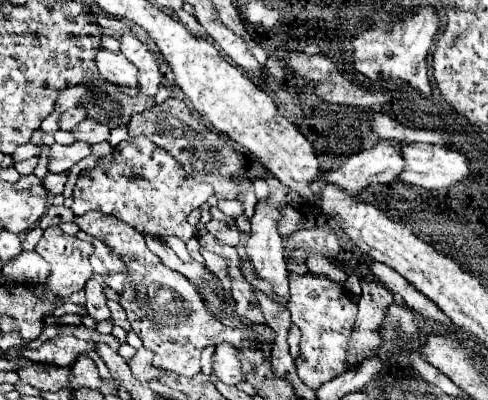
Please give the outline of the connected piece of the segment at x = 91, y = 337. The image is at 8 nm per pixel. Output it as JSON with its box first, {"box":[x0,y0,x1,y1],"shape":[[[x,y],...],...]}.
{"box":[19,324,119,366],"shape":[[[59,324],[57,336],[49,338],[43,346],[37,350],[21,348],[19,356],[27,360],[39,360],[39,362],[53,362],[57,366],[71,366],[83,352],[95,350],[95,344],[103,340],[111,348],[119,348],[119,340],[113,334],[99,334],[97,330],[91,330],[83,324],[79,326],[69,326],[69,324]]]}

